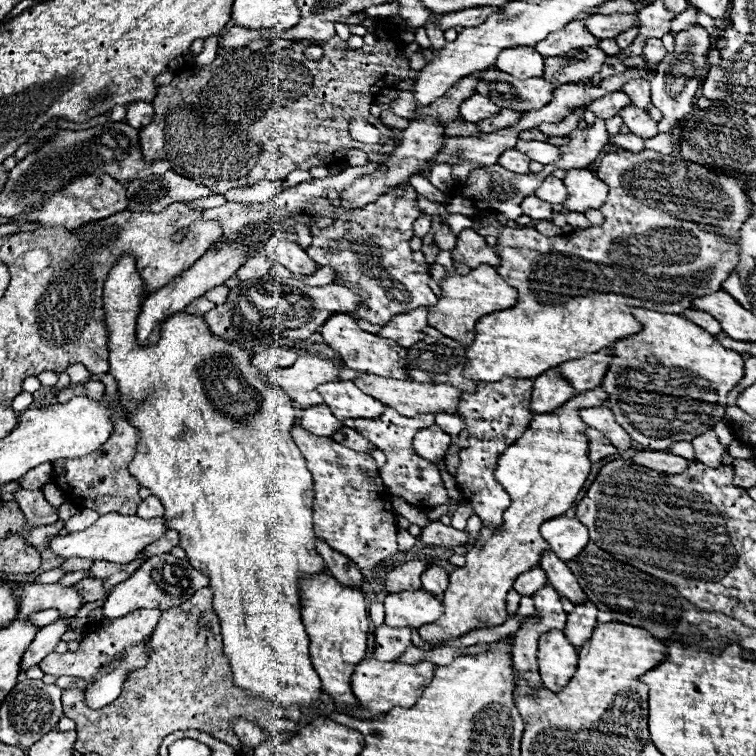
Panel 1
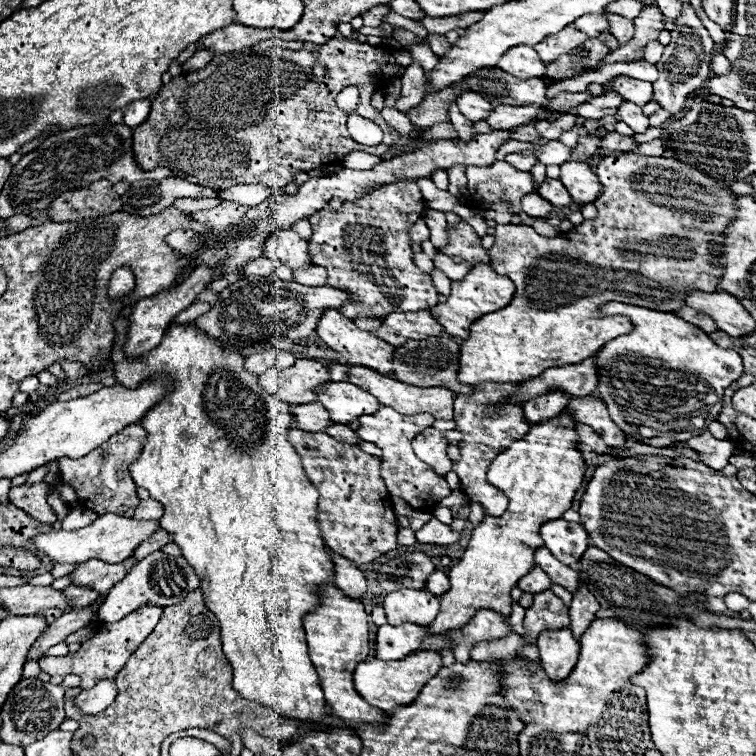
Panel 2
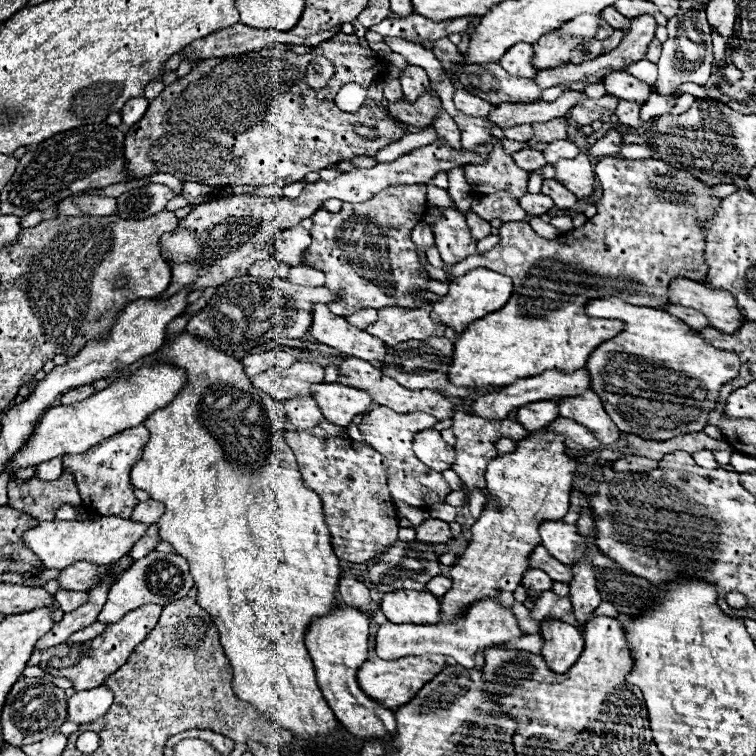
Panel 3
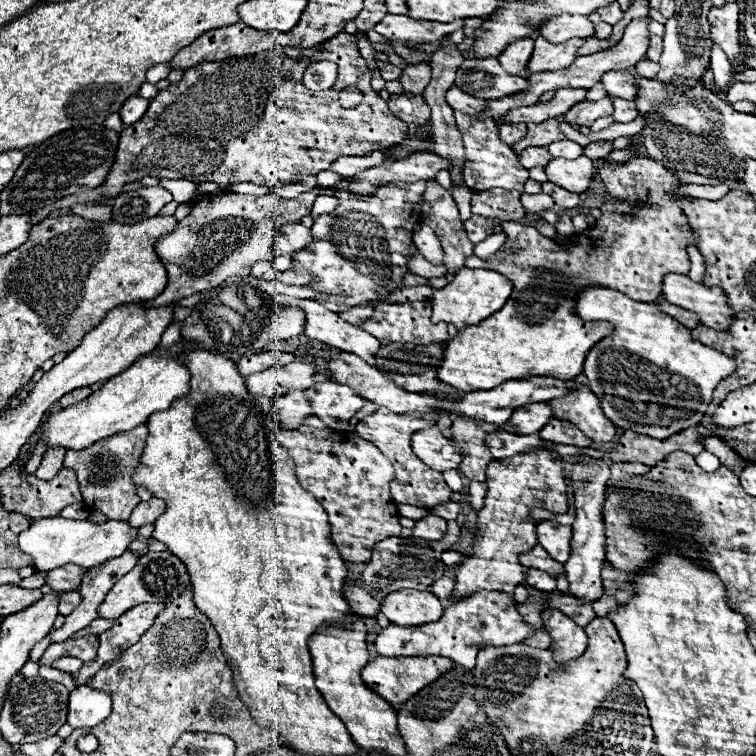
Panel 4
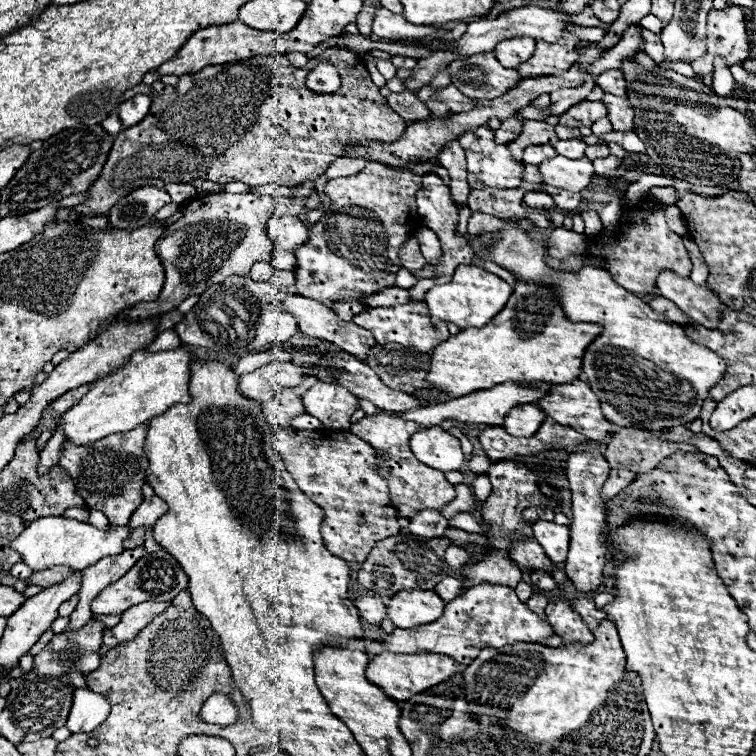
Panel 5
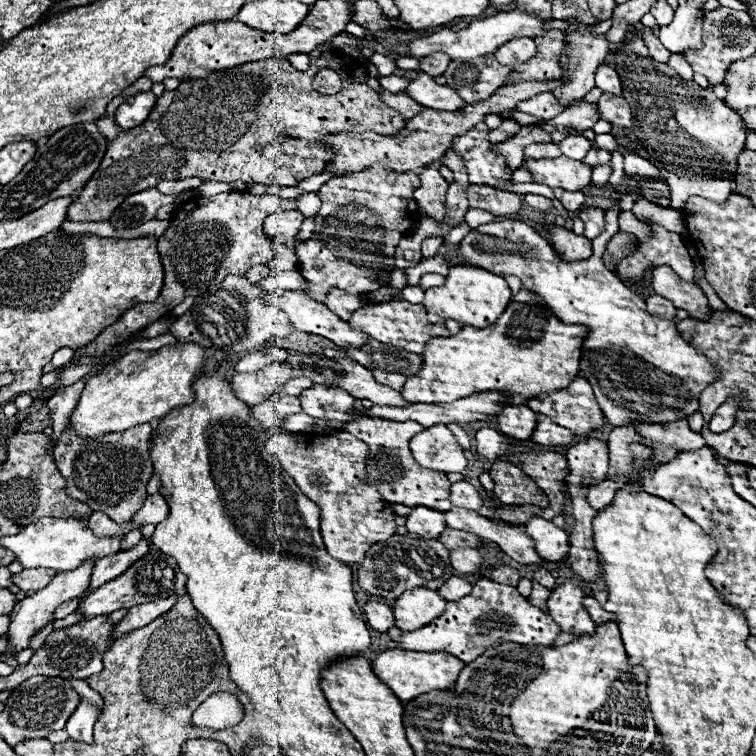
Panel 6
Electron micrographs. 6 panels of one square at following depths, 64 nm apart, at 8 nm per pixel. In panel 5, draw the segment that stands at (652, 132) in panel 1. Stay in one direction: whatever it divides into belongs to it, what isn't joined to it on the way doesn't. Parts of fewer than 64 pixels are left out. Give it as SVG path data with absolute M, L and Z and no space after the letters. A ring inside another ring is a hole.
M604 94L602 102L608 106L608 120L614 130L630 132L634 128L634 110L626 98L616 98L614 94Z

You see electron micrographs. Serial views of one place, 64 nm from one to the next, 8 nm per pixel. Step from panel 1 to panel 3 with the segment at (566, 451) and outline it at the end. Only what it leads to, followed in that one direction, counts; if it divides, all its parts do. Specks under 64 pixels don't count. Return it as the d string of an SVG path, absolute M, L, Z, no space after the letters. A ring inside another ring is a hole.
M544 430L520 440L512 454L496 456L486 468L488 502L480 518L472 526L472 540L466 552L452 566L452 588L442 596L440 620L454 618L462 608L480 598L496 598L504 606L512 606L512 592L520 586L528 570L528 556L540 544L538 524L544 520L560 520L568 512L570 490L578 466L566 454L564 438Z

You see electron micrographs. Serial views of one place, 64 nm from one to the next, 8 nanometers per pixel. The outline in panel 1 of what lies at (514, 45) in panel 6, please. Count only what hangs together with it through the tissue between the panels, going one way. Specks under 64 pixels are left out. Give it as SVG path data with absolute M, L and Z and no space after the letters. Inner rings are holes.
M514 46L512 50L500 52L500 58L496 60L496 68L514 78L538 78L544 72L544 58L540 54L536 54L536 50L530 46Z

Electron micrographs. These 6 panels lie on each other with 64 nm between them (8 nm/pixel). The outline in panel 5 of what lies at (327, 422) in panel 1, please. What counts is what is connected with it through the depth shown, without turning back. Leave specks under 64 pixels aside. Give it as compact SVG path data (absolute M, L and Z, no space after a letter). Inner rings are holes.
M290 388L278 392L272 400L264 402L262 404L262 410L264 418L268 418L268 422L272 426L278 426L278 428L290 428L290 420L298 414L304 414L304 404L302 404L302 398L296 396Z

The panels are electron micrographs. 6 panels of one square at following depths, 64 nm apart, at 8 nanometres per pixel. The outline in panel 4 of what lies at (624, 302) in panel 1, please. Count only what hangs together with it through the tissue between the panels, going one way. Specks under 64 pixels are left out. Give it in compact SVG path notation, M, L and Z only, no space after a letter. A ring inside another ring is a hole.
M630 158L630 160L624 162L624 164L608 164L608 166L600 166L598 170L600 170L602 182L606 184L610 202L600 208L600 210L604 212L604 216L598 218L596 226L584 230L582 234L576 234L576 238L572 238L572 242L570 242L568 246L558 246L552 238L542 236L542 234L540 234L536 228L532 228L532 226L524 226L524 224L518 224L518 222L502 222L500 228L508 234L508 242L506 242L506 244L518 248L518 250L516 250L516 258L504 258L500 252L496 252L496 254L492 254L490 262L484 262L484 260L480 260L478 256L470 256L470 258L466 260L466 264L464 264L466 268L480 268L480 266L486 266L486 268L492 268L492 270L504 274L504 276L514 284L514 290L512 290L512 296L508 298L508 302L504 304L502 310L498 310L496 314L492 314L490 318L486 318L480 326L468 326L466 330L460 330L458 336L452 338L452 340L446 344L444 356L442 356L442 364L436 368L436 376L438 376L440 382L444 382L444 384L448 384L448 386L454 386L456 390L468 394L470 390L490 390L490 388L496 388L496 386L500 386L500 384L506 382L506 380L534 378L534 376L544 376L544 374L548 374L548 376L552 376L552 378L558 378L558 380L574 380L574 378L582 372L586 352L588 352L596 342L600 342L604 336L608 336L608 334L612 332L612 325L609 322L584 322L584 320L580 320L580 318L574 314L574 300L572 300L572 296L576 294L576 288L588 286L588 284L594 282L594 284L602 284L602 286L620 290L620 292L624 292L626 296L630 296L630 298L634 298L634 300L640 300L640 302L660 302L660 298L662 298L662 278L664 278L668 272L688 274L688 270L690 270L690 260L688 260L686 246L688 246L688 244L694 244L694 246L696 246L696 236L694 236L694 232L692 232L690 226L688 226L688 218L686 218L686 216L682 214L682 210L680 210L680 198L682 198L682 196L674 196L674 198L668 196L668 192L672 192L672 190L676 190L678 186L682 186L682 182L678 180L678 176L670 174L660 162L650 160L650 158Z

